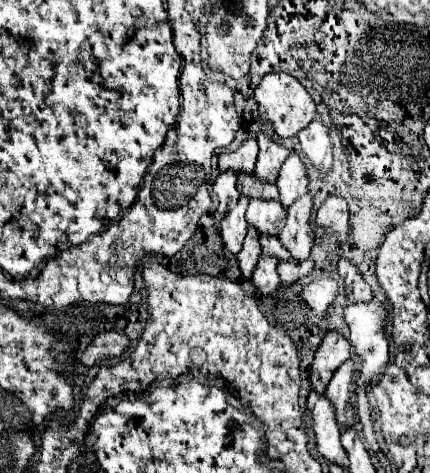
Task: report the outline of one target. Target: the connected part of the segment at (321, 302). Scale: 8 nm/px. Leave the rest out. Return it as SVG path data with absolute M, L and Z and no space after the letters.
M321 278L303 288L303 300L317 318L327 316L327 308L337 296L337 284L331 278Z

